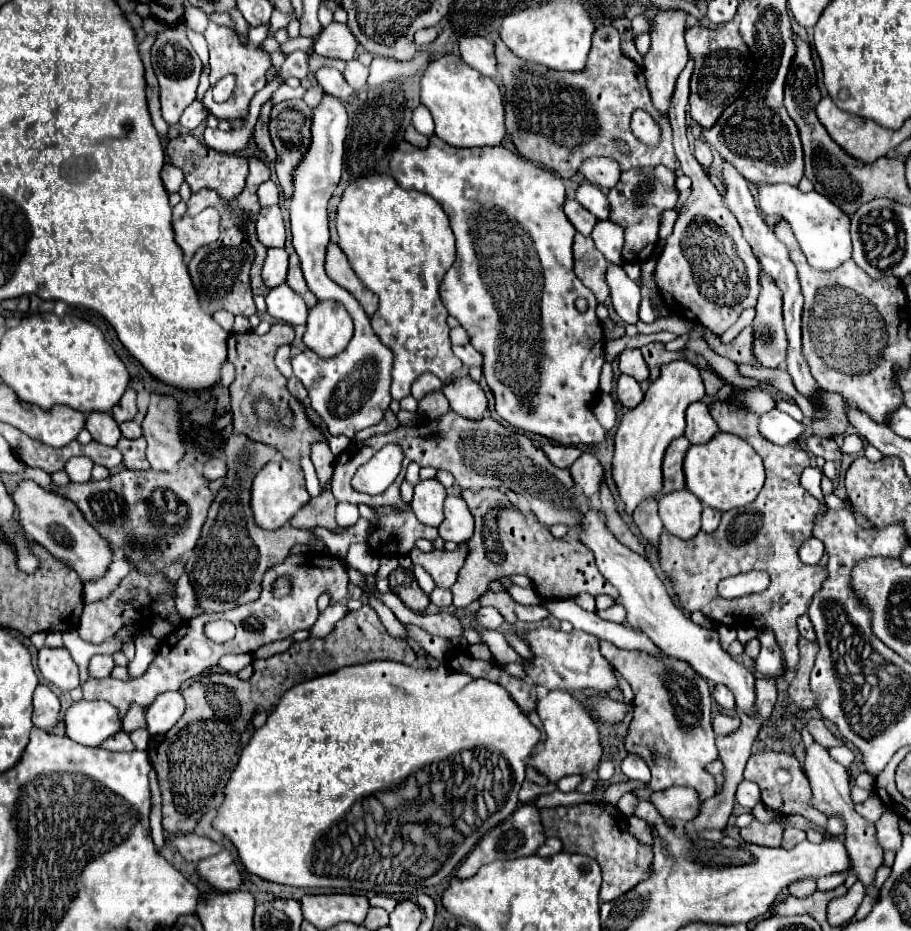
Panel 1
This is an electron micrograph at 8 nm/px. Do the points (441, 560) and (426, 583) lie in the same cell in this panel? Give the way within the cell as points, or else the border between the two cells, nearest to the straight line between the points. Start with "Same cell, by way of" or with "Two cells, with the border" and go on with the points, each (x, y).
Two cells, with the border (412, 566), (420, 565), (423, 567), (431, 575), (433, 581), (435, 581), (436, 587)

